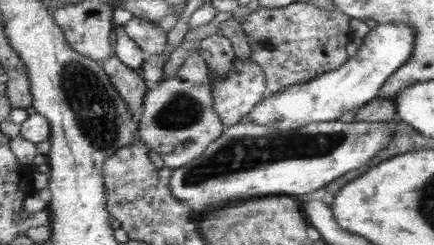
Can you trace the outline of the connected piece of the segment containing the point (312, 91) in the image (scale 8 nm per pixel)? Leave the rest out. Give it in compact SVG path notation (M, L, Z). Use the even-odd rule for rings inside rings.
M402 21L394 23L381 23L377 28L371 30L364 39L357 43L353 49L350 61L343 65L340 69L335 69L321 77L315 77L306 84L299 84L285 88L283 92L270 94L265 101L261 101L253 109L246 120L258 123L259 125L266 125L273 129L299 129L305 127L311 122L313 123L327 123L339 120L346 113L351 110L359 110L366 104L370 104L376 98L381 98L381 92L387 81L400 69L406 65L407 61L411 59L411 55L415 53L415 41L417 35L415 30L403 23Z

